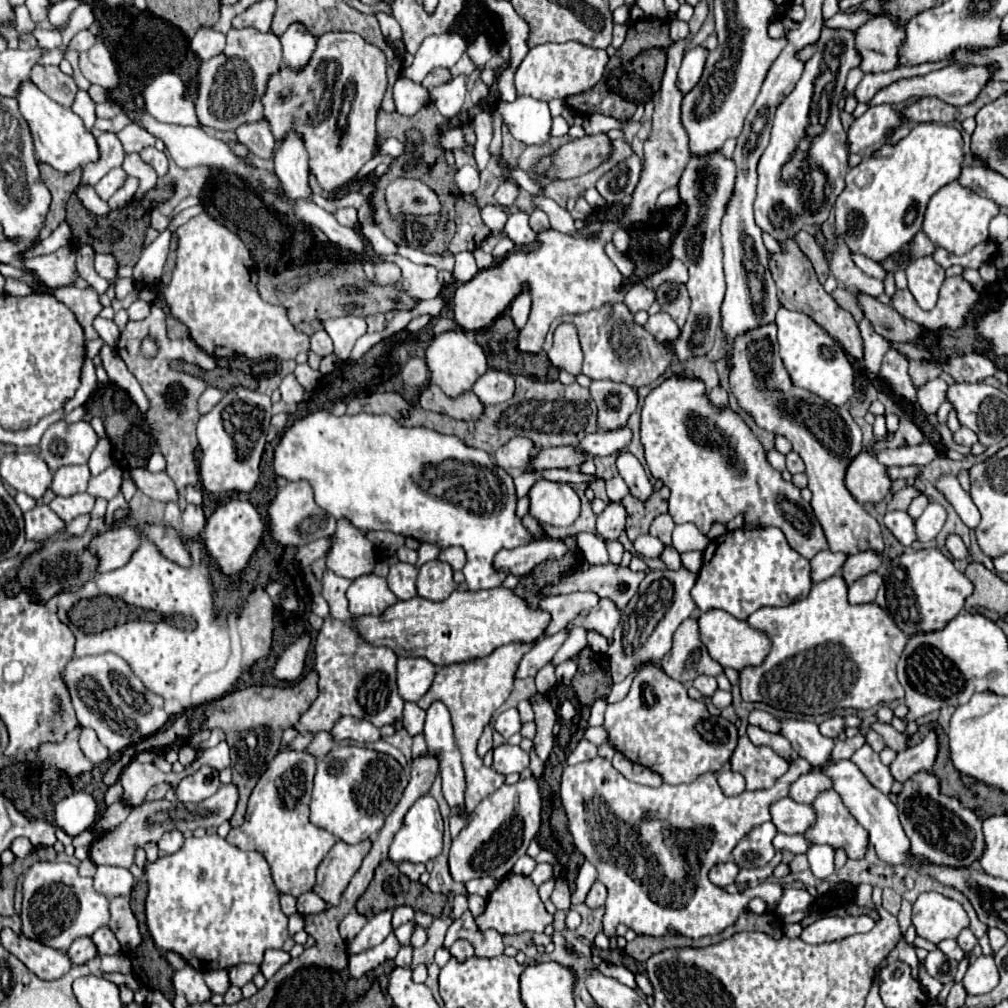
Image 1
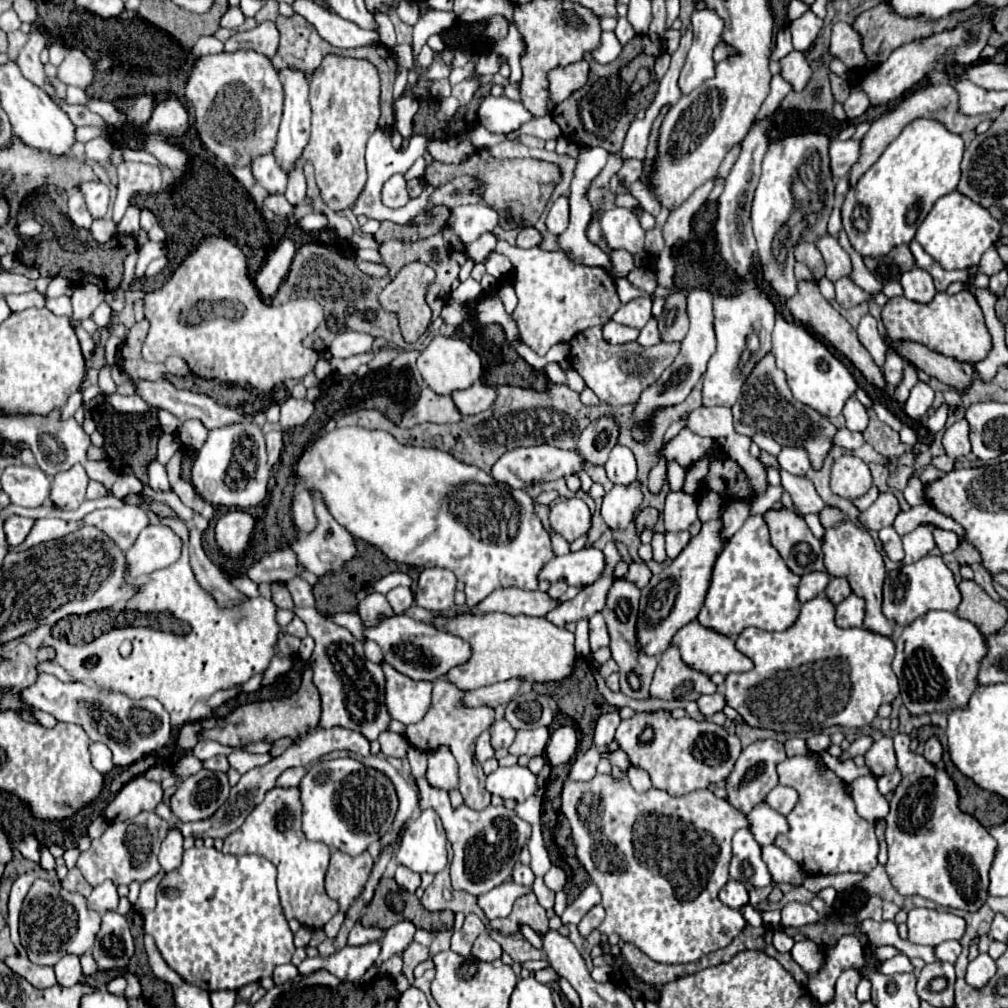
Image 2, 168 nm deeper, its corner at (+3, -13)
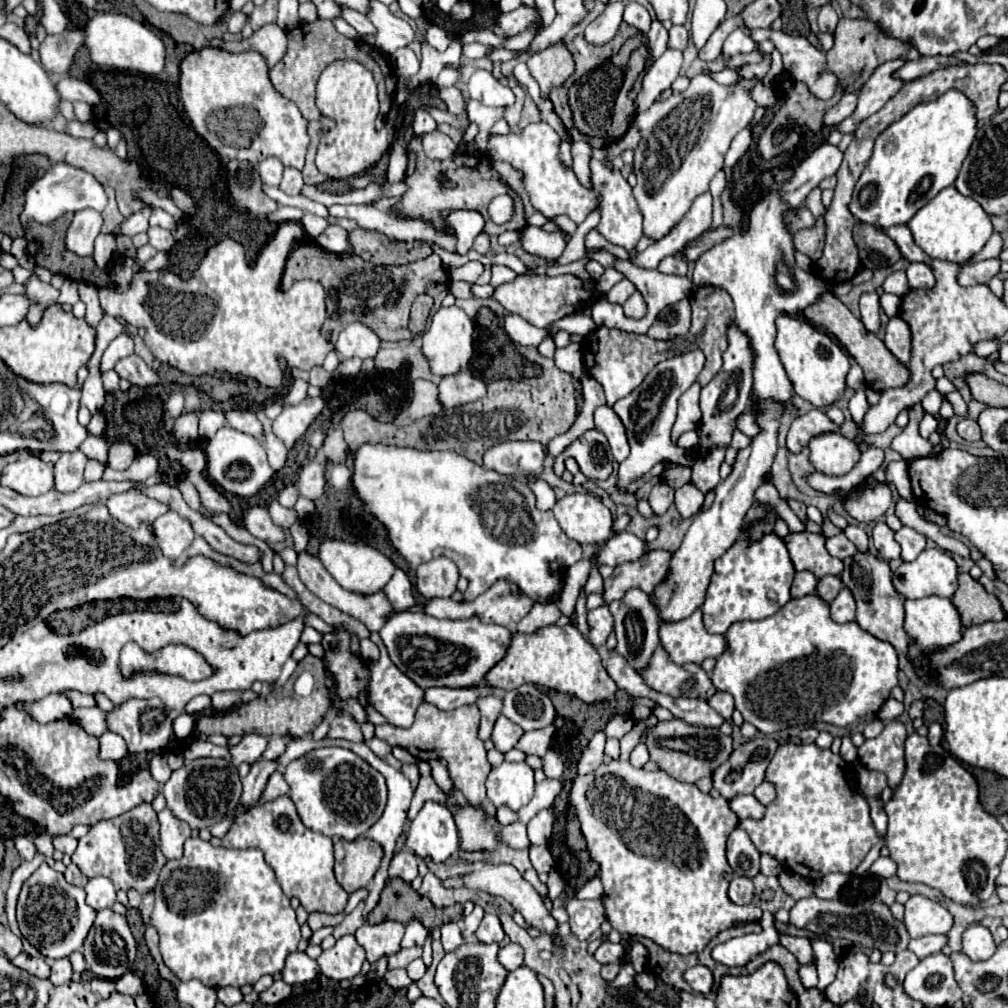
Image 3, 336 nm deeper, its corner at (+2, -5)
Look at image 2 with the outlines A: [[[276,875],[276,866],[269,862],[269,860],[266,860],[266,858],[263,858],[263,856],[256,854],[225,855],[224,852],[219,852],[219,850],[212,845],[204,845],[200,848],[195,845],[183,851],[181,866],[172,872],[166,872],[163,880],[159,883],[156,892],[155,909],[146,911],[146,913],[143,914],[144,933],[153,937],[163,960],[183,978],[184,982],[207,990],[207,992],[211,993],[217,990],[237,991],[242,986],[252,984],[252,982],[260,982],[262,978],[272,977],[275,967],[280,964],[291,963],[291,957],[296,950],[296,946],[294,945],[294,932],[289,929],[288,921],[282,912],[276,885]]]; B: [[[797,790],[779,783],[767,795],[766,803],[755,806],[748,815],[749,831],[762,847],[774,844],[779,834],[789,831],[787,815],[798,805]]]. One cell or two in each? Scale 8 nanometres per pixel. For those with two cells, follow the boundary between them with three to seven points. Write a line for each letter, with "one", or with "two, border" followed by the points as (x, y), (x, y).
A: one
B: two, border (766, 802), (776, 810), (786, 817)

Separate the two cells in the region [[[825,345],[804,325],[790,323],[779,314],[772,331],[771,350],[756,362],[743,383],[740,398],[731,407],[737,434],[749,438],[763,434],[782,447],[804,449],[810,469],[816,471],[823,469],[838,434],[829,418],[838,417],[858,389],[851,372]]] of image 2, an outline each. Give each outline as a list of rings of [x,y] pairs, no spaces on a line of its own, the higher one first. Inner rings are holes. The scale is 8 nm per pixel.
[[[781,314],[776,317],[770,351],[776,358],[777,368],[785,373],[794,398],[831,419],[842,413],[847,400],[858,389],[858,384],[848,368],[825,345],[821,338],[813,335],[804,325],[790,323]]]
[[[771,351],[760,358],[747,381],[743,383],[740,398],[731,407],[734,416],[734,430],[752,438],[763,434],[773,438],[780,446],[804,449],[807,451],[810,469],[822,470],[827,454],[833,449],[838,428],[826,416],[794,398],[786,382],[785,373],[776,366],[776,358]]]

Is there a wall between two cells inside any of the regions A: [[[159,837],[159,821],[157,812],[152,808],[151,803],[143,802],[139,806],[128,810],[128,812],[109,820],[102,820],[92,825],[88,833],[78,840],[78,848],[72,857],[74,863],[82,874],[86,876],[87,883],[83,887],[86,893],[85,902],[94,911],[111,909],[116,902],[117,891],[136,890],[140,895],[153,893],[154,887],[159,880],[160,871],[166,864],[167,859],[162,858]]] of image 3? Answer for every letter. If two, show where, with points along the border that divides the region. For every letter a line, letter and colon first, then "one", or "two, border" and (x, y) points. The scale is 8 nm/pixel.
A: two, border (87, 879), (104, 875), (112, 882), (113, 888), (116, 891)

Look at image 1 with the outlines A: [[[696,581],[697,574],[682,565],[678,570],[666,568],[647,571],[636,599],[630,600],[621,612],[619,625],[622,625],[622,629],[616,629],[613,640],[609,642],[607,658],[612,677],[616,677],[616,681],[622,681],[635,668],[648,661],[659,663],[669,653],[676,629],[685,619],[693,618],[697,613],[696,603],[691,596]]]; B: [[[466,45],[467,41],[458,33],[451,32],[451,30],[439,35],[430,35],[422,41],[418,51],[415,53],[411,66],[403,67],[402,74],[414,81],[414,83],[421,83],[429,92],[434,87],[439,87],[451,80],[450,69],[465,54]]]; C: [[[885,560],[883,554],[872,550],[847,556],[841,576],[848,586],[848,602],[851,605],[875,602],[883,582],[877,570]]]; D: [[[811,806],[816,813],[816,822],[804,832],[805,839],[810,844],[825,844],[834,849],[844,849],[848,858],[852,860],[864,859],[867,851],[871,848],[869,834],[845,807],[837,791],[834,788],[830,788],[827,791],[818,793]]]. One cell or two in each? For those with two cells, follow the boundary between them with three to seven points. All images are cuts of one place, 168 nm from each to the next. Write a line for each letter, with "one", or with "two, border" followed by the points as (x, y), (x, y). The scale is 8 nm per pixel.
A: one
B: two, border (449, 70), (444, 67), (434, 68), (421, 82)
C: two, border (876, 572), (868, 572), (848, 586)
D: one

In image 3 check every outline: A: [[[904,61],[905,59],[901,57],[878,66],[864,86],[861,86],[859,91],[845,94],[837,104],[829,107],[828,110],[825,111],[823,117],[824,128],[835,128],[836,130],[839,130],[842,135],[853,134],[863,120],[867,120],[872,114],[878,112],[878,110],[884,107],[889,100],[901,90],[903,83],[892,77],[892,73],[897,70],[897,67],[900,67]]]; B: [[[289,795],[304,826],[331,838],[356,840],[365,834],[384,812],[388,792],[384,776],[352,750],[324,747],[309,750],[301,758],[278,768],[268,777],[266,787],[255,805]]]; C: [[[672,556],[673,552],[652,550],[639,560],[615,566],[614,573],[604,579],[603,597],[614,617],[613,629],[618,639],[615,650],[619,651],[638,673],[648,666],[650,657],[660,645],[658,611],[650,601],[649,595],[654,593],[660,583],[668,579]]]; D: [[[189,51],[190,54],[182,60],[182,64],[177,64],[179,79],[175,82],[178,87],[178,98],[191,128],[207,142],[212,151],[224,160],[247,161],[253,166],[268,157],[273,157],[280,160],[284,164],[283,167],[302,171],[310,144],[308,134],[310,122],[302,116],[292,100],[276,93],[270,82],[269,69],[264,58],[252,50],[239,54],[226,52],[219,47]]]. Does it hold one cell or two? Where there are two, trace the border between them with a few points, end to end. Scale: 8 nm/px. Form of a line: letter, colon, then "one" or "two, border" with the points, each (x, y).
A: two, border (858, 91), (855, 108), (838, 121), (834, 127)
B: two, border (282, 768), (280, 772), (288, 786), (289, 794)
C: two, border (648, 595), (639, 588), (631, 588), (620, 599), (607, 603)
D: one

